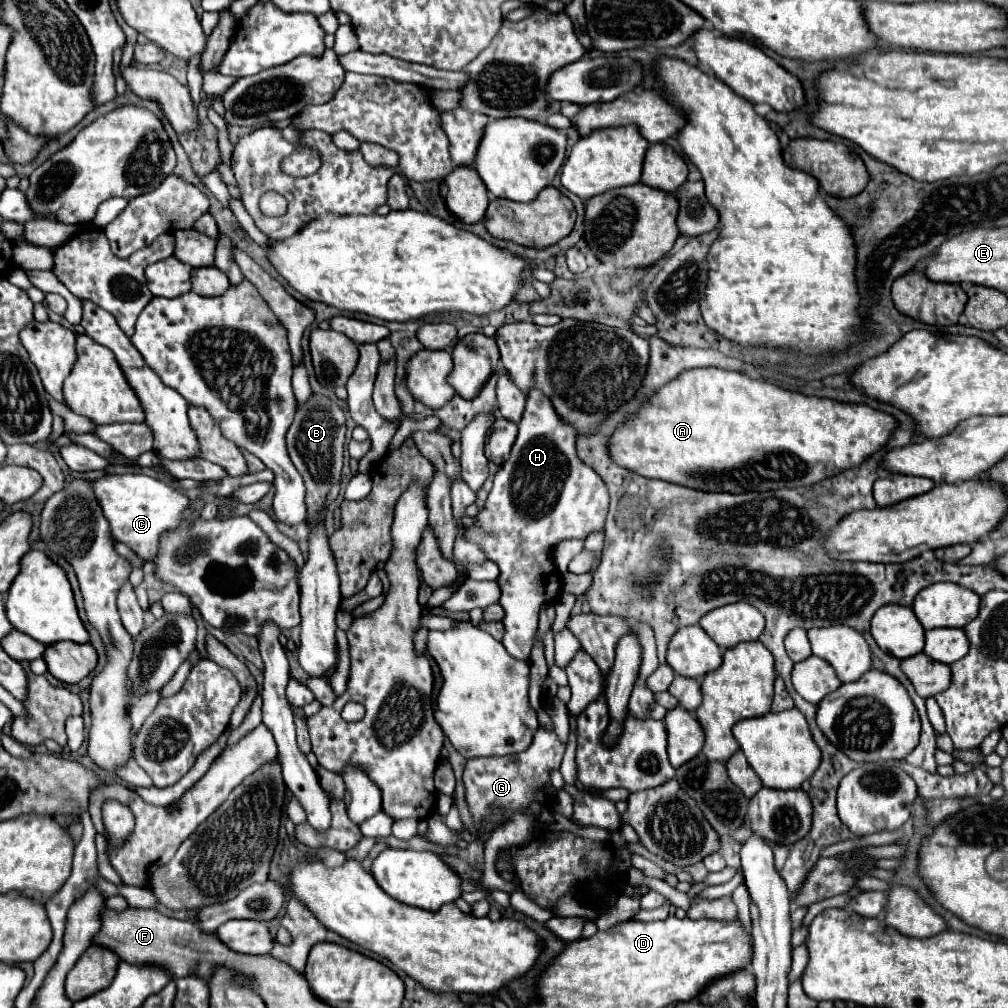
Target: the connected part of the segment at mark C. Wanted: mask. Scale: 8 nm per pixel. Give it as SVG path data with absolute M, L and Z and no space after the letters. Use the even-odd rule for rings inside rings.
M144 473L106 475L96 479L94 493L102 505L116 541L126 543L146 563L156 559L156 551L160 551L160 537L180 525L190 505L190 499L182 491Z

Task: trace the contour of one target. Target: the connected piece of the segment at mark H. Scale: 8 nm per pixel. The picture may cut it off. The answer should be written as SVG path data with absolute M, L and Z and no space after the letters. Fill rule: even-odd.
M532 389L526 399L524 415L518 423L518 437L512 447L510 459L500 467L500 471L494 477L494 487L488 495L488 501L478 515L478 525L474 529L468 529L468 539L478 543L490 561L494 561L500 567L498 585L502 589L500 605L504 607L504 627L506 635L502 639L506 651L520 659L528 661L534 633L538 627L538 613L544 603L556 601L560 595L560 573L554 569L552 563L552 549L562 541L570 537L586 539L590 531L602 529L604 519L608 513L608 487L600 479L592 467L584 465L580 457L576 457L576 431L562 423L552 409L552 403L548 397L544 397L538 389ZM558 579L558 589L552 589L548 583L554 583Z

